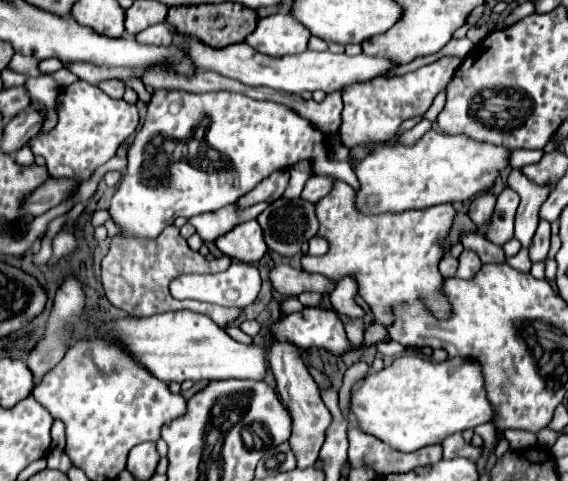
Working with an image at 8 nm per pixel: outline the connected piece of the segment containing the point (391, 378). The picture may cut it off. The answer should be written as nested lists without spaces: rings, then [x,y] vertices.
[[[404,353],[382,371],[368,373],[352,393],[350,411],[358,419],[358,427],[364,433],[374,435],[400,451],[418,451],[426,445],[442,443],[448,435],[496,421],[496,409],[486,397],[486,381],[482,365],[478,365],[478,361],[454,357],[436,363],[430,359],[422,359],[418,353]]]

